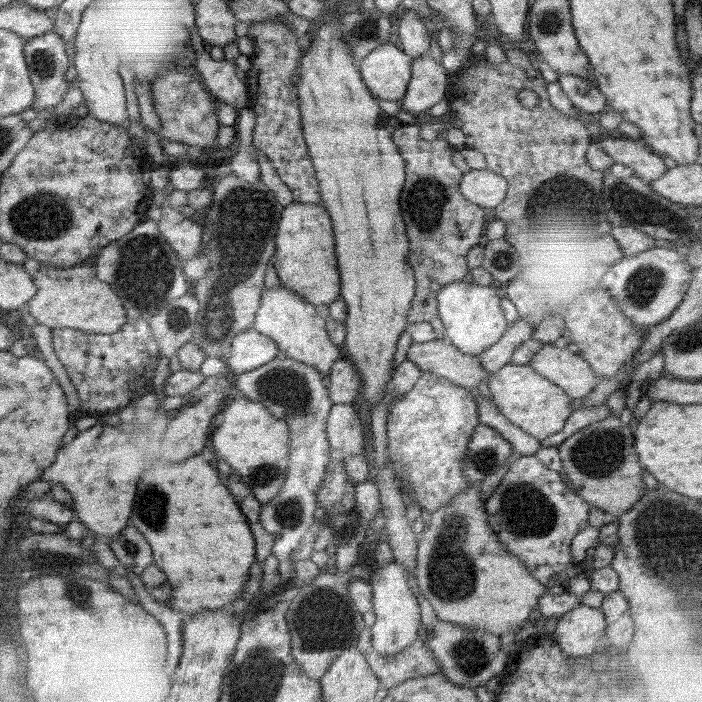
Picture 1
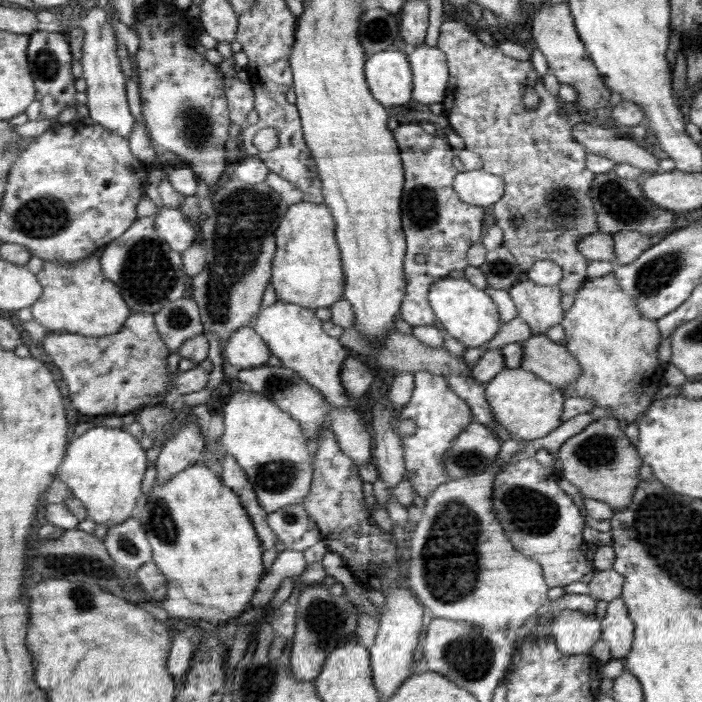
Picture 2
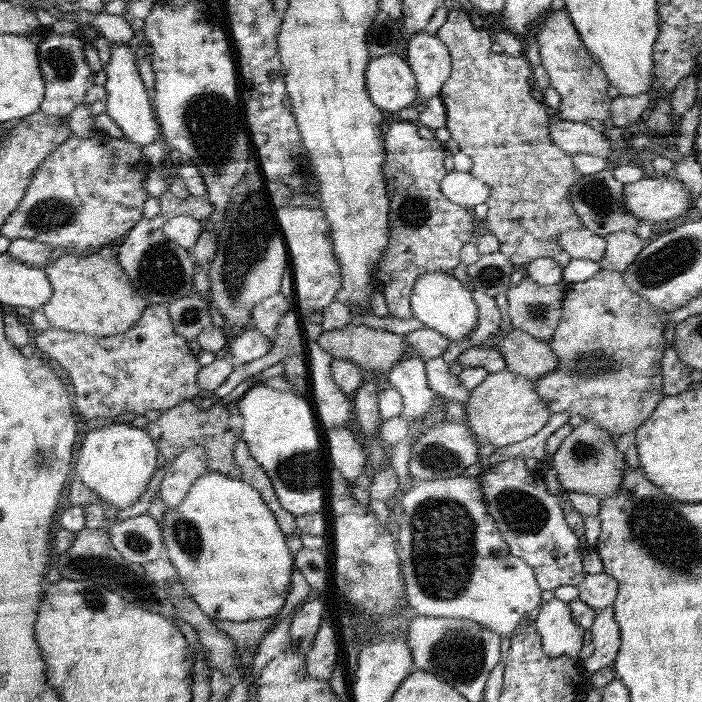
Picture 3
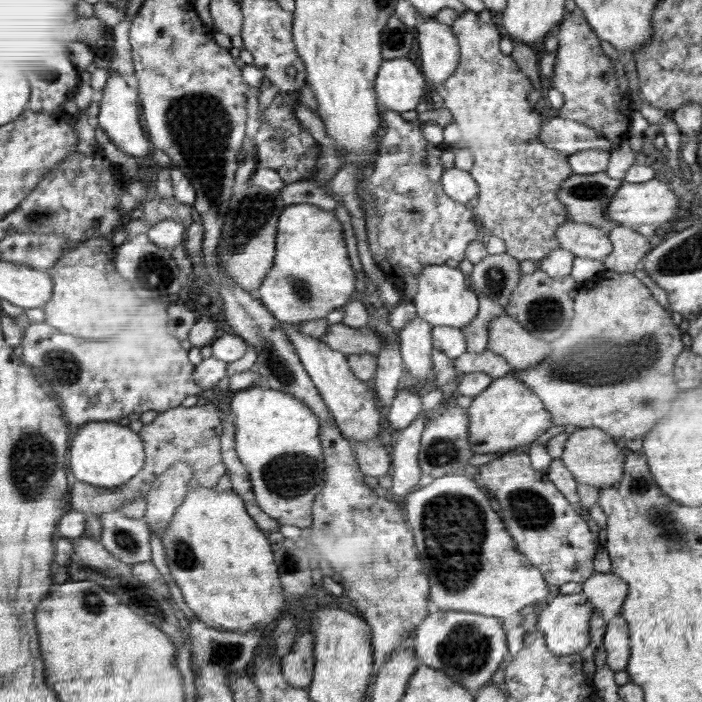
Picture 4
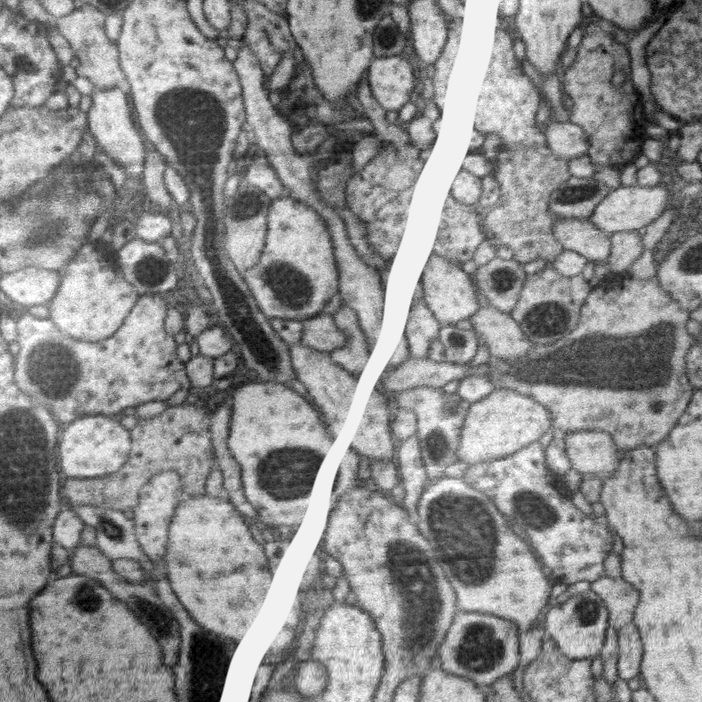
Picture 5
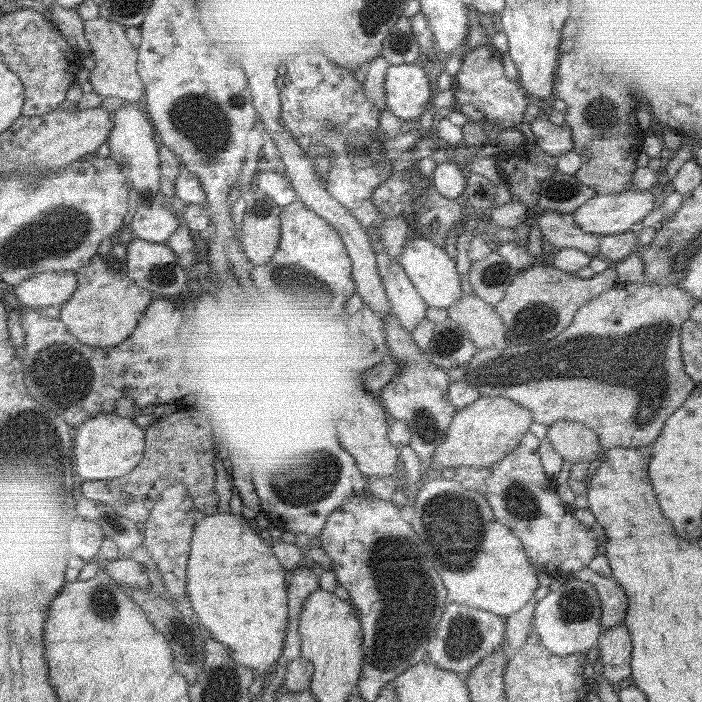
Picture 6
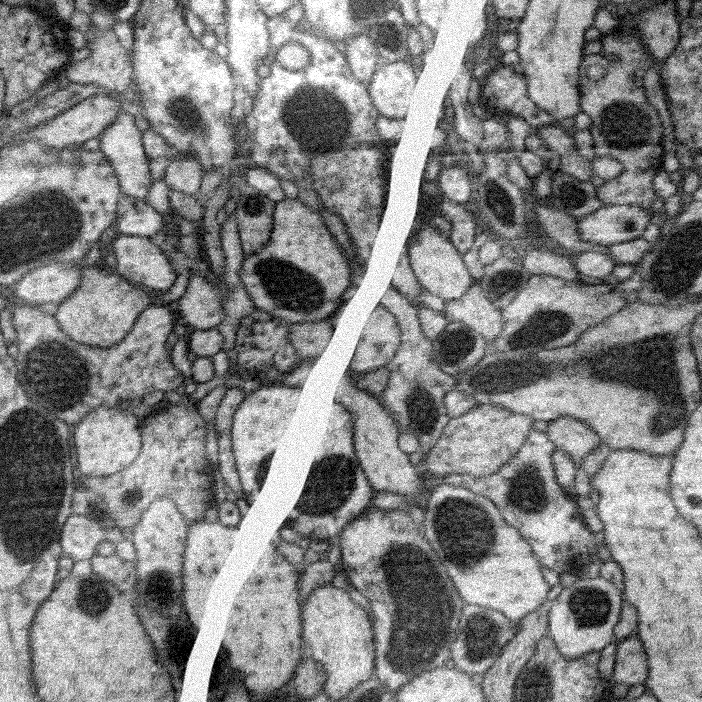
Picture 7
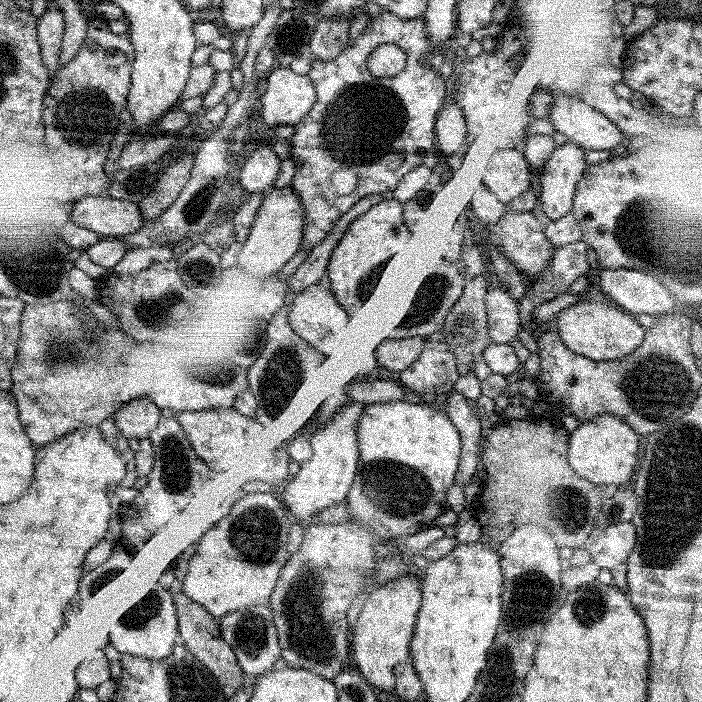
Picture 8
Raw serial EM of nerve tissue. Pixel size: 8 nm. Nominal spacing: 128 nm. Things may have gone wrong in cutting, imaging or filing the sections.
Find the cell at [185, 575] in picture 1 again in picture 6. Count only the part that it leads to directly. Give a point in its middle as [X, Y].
[238, 588]

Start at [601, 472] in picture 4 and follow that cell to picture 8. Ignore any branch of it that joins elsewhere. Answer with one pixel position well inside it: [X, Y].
[134, 420]

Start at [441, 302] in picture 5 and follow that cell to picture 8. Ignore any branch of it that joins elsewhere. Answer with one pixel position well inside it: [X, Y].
[275, 236]

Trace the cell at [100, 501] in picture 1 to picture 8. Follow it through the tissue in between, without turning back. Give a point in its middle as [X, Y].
[601, 452]

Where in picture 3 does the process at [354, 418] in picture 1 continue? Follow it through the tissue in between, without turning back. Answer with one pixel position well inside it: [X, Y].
[345, 449]

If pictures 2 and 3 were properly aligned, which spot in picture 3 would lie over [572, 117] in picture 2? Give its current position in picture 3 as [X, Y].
[566, 118]

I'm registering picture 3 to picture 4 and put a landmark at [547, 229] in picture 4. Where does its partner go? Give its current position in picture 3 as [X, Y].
[540, 230]

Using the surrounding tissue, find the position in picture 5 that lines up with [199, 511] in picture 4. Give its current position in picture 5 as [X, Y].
[188, 507]

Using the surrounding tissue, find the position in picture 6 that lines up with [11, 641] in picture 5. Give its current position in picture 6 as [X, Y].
[22, 645]

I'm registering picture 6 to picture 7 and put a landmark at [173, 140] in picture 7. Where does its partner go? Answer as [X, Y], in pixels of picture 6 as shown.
[188, 146]

